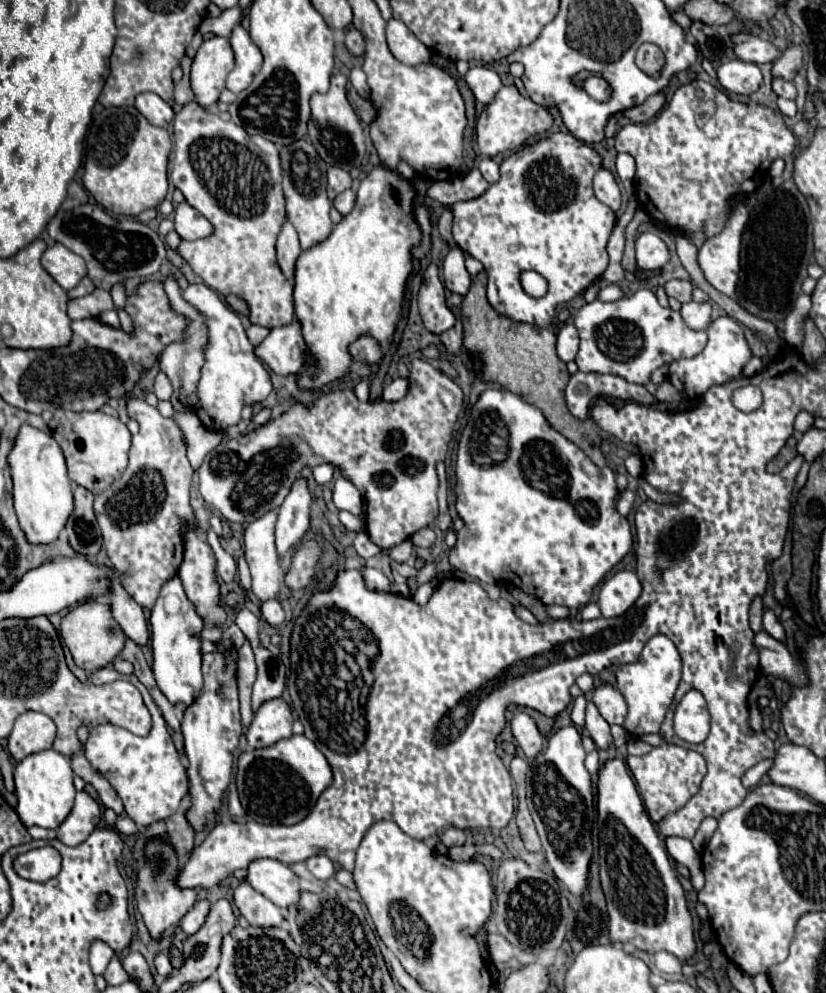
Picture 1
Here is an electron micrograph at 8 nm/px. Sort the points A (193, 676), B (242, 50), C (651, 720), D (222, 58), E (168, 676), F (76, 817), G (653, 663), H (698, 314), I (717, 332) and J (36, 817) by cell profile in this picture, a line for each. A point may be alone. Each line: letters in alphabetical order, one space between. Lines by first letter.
A E
B
C G
D
F
H
I
J

